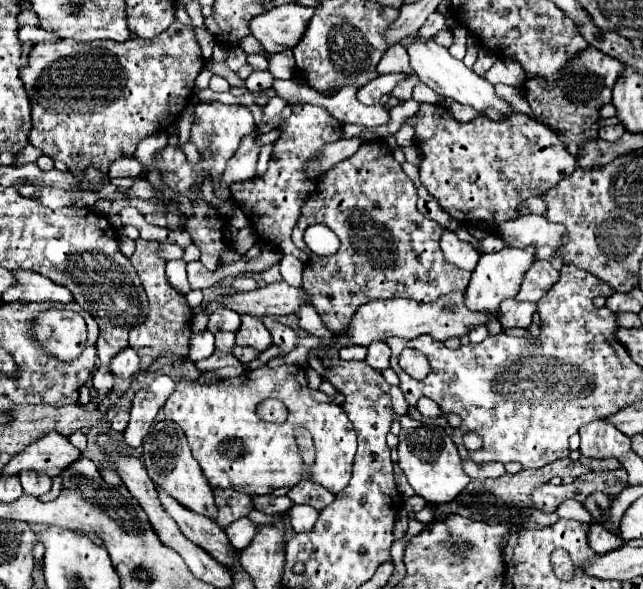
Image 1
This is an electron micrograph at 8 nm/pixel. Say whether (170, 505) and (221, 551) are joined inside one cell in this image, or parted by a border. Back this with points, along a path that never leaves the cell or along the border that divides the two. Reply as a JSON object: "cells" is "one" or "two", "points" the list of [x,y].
{"cells":"one","points":[[197,529]]}

